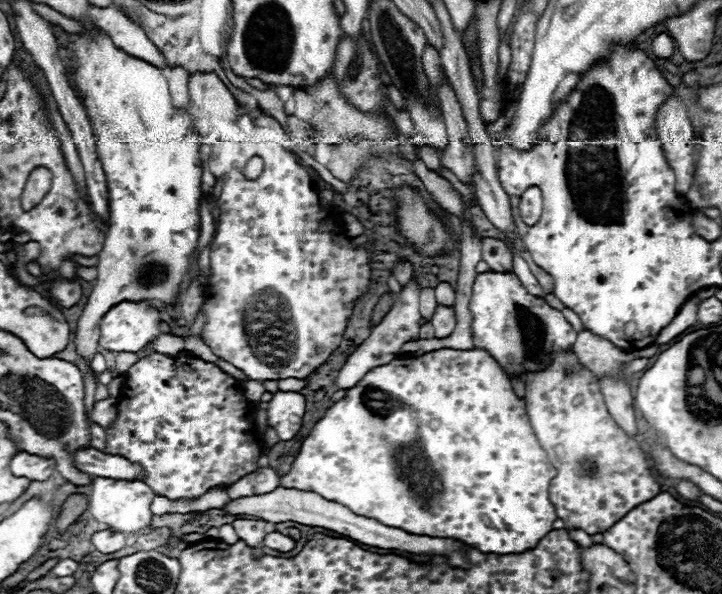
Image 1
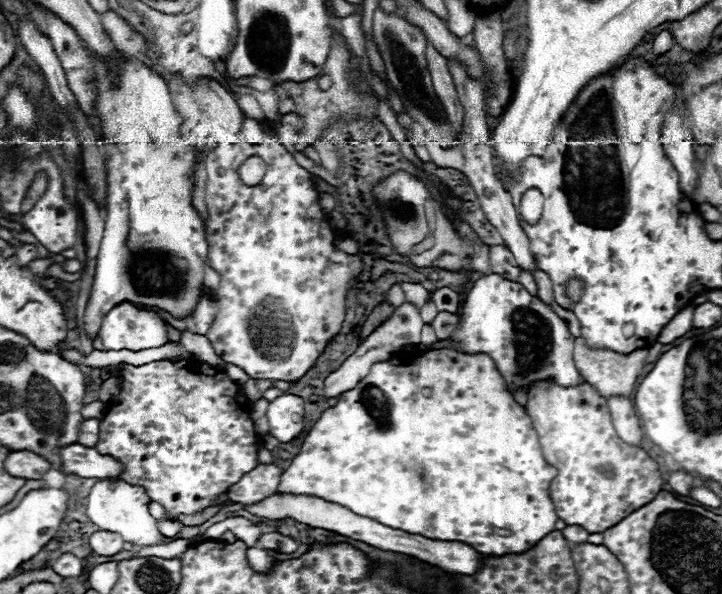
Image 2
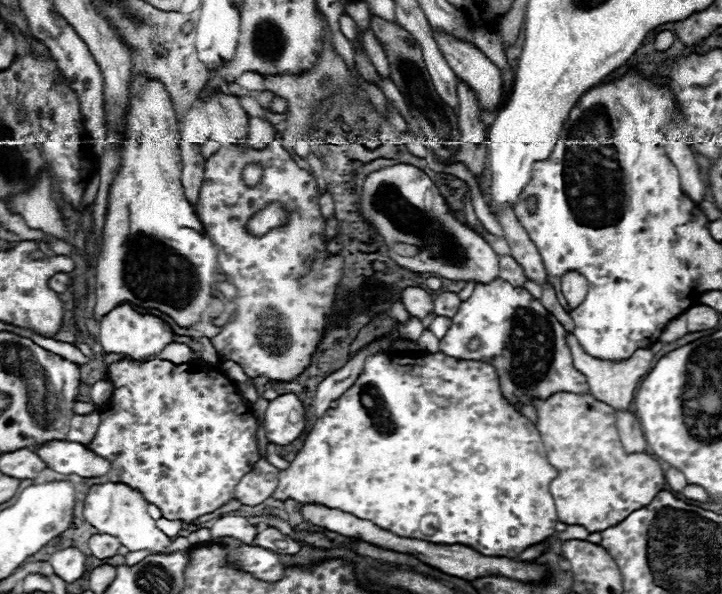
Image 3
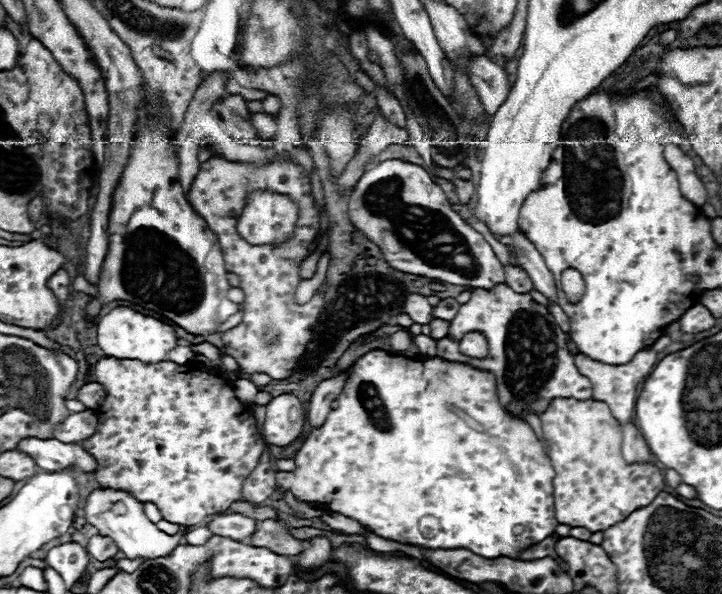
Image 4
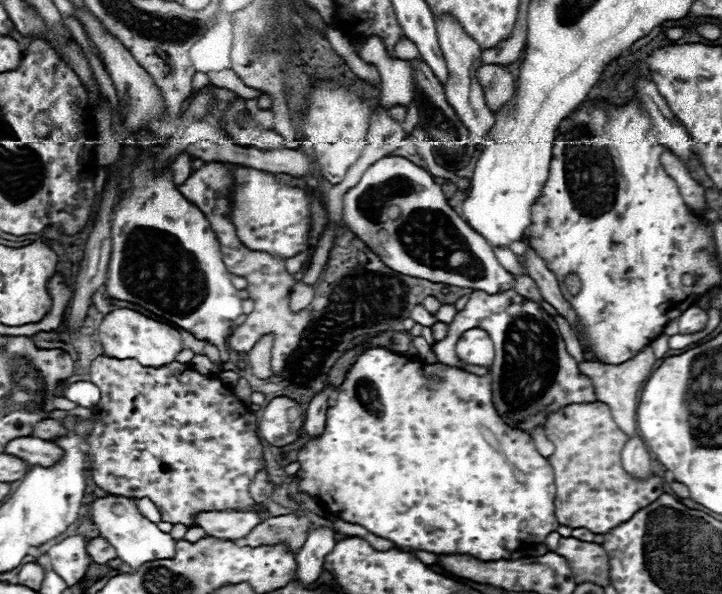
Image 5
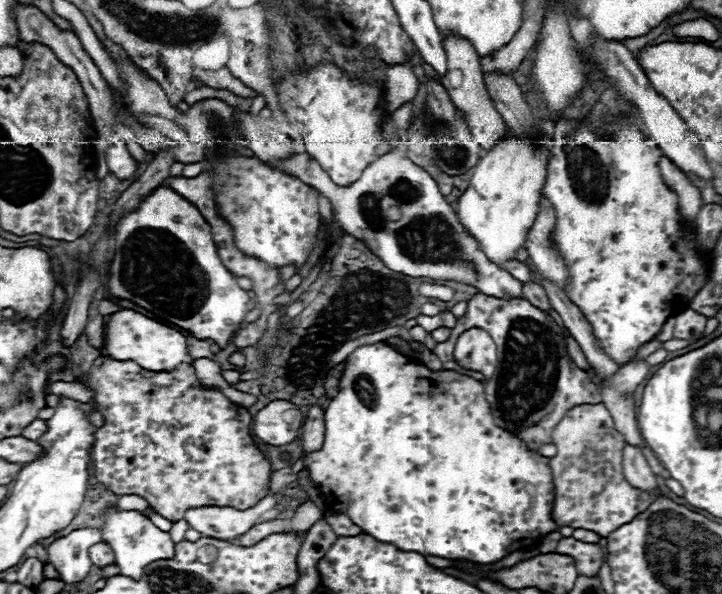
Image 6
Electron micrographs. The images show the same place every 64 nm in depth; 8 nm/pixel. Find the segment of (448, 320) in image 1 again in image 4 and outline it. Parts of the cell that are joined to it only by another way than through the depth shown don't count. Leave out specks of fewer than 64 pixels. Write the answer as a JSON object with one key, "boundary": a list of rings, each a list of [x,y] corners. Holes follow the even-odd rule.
{"boundary":[[[434,318],[434,320],[430,322],[430,336],[436,338],[436,340],[444,338],[444,336],[448,334],[448,326],[450,326],[450,322],[440,320],[440,318]]]}

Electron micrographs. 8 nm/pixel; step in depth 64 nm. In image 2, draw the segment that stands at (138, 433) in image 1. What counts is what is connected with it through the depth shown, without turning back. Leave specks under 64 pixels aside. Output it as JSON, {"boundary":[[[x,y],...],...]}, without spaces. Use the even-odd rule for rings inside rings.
{"boundary":[[[182,358],[154,360],[142,366],[128,364],[120,378],[120,394],[110,404],[108,418],[100,422],[100,442],[94,448],[120,460],[126,466],[120,478],[144,486],[148,496],[168,510],[168,518],[212,506],[218,494],[228,492],[232,484],[258,466],[258,434],[252,422],[250,400],[246,394],[240,400],[242,388],[226,372],[194,358]]]}

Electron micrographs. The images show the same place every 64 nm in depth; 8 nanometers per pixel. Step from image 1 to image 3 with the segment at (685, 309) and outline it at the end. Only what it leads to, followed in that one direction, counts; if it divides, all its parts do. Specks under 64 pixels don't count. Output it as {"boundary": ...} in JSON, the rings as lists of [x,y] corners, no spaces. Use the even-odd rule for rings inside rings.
{"boundary":[[[684,312],[678,318],[674,318],[672,322],[668,322],[664,332],[660,334],[660,342],[674,342],[682,338],[686,332],[688,332],[688,326],[686,326],[686,312]]]}

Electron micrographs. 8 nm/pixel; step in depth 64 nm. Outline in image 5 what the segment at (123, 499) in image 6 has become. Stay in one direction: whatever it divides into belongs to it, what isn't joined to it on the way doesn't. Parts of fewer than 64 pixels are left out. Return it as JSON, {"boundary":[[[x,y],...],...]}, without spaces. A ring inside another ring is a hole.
{"boundary":[[[142,498],[142,500],[136,500],[136,504],[140,506],[140,512],[150,520],[150,522],[154,522],[154,524],[158,524],[160,520],[162,520],[162,516],[160,516],[160,510],[154,506],[154,502],[150,502],[148,498]]]}

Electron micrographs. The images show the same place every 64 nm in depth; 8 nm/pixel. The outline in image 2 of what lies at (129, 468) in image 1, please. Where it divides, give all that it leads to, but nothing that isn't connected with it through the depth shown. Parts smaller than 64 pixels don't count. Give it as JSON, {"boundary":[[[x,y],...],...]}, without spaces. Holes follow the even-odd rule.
{"boundary":[[[82,444],[60,448],[60,458],[68,474],[78,474],[82,478],[118,478],[124,472],[122,462]]]}

